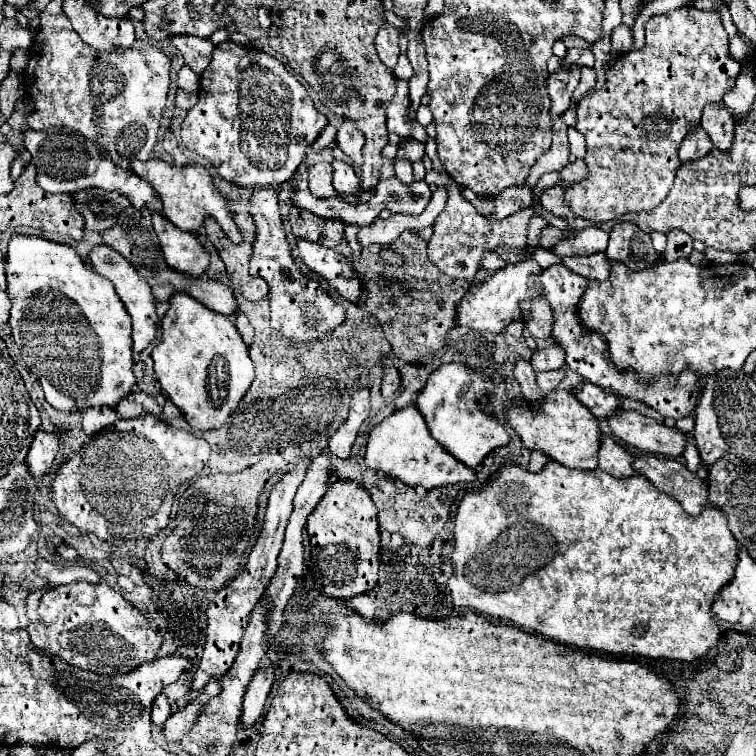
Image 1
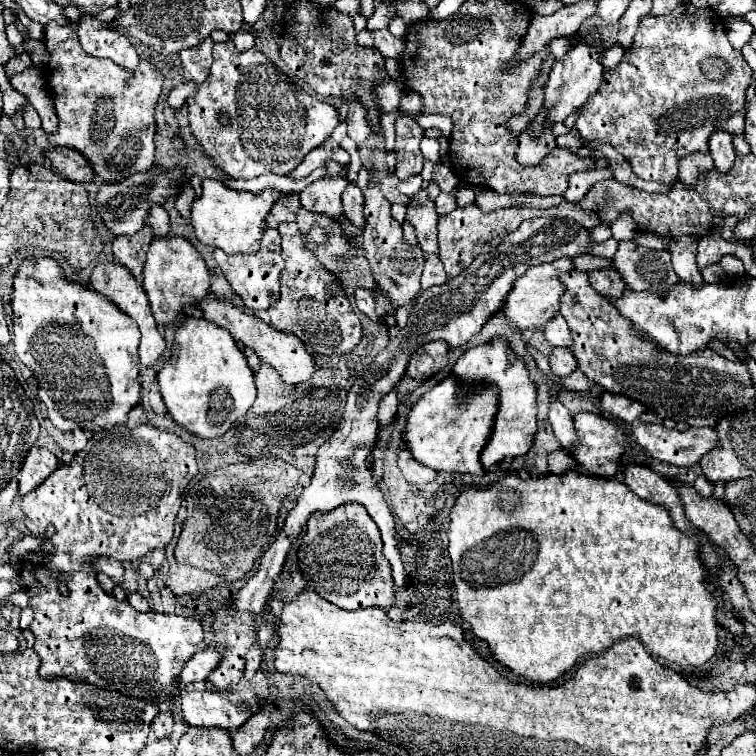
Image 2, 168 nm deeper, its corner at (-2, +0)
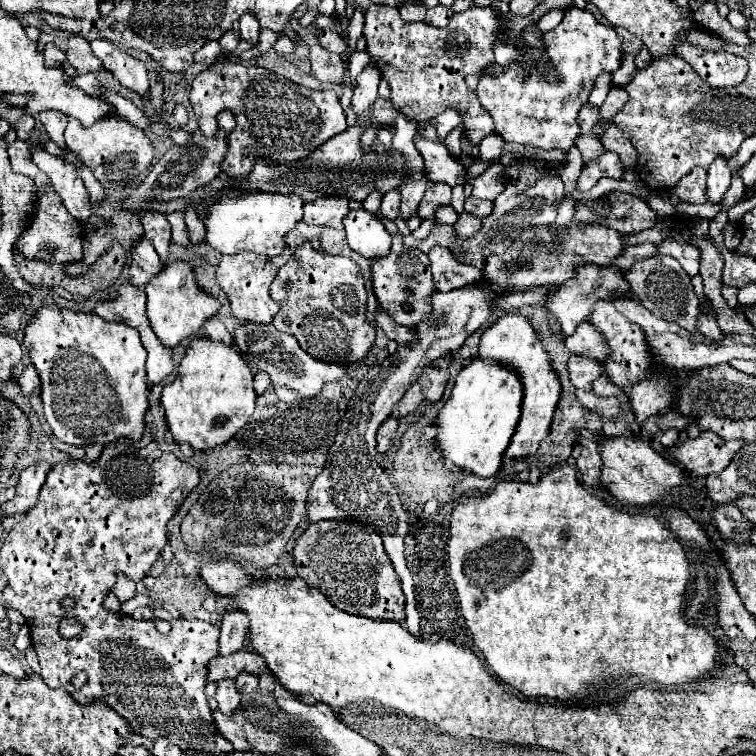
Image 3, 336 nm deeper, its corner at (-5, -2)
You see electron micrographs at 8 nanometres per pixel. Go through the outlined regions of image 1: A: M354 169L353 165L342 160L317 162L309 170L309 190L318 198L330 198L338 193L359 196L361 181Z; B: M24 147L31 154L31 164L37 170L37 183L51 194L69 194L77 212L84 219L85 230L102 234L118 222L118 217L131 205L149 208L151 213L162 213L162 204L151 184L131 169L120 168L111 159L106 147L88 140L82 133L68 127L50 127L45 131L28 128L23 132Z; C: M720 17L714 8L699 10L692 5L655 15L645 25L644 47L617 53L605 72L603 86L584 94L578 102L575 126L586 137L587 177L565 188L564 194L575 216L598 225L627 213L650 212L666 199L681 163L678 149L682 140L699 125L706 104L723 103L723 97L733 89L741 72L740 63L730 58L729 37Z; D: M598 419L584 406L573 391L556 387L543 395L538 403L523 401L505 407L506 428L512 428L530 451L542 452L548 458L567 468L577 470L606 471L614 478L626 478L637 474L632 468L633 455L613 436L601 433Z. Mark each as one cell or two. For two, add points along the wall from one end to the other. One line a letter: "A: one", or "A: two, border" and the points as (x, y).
A: two, border (331, 163), (332, 185), (337, 193)
B: two, border (69, 194), (88, 187), (97, 187), (118, 191), (131, 204)
C: one
D: two, border (601, 433), (597, 453), (597, 468)

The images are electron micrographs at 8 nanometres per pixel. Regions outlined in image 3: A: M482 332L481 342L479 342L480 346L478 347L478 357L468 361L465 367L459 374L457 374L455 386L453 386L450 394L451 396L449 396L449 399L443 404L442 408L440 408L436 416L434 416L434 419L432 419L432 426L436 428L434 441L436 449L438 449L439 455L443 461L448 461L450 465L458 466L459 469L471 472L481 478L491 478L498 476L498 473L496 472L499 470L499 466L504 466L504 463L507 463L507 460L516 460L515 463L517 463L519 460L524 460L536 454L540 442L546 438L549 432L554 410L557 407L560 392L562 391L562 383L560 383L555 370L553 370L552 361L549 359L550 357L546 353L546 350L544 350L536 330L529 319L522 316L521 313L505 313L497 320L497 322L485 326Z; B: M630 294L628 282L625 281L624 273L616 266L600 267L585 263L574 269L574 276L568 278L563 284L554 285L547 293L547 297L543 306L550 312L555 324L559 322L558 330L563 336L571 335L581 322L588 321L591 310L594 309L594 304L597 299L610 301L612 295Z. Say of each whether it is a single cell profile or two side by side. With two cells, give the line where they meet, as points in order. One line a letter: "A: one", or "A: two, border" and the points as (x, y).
A: two, border (478, 356), (485, 362), (508, 366), (522, 386), (520, 414), (501, 456), (503, 463)
B: one

